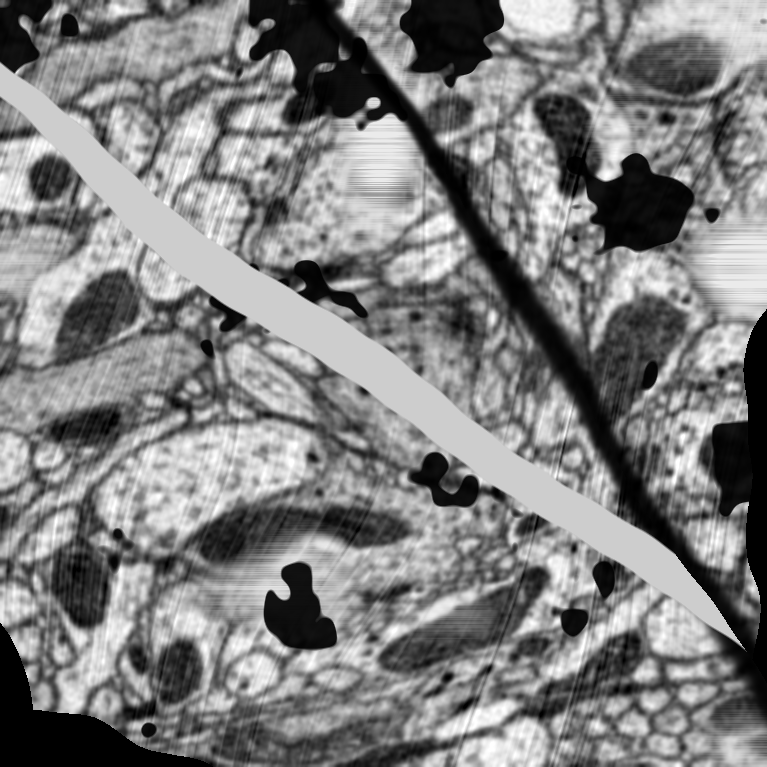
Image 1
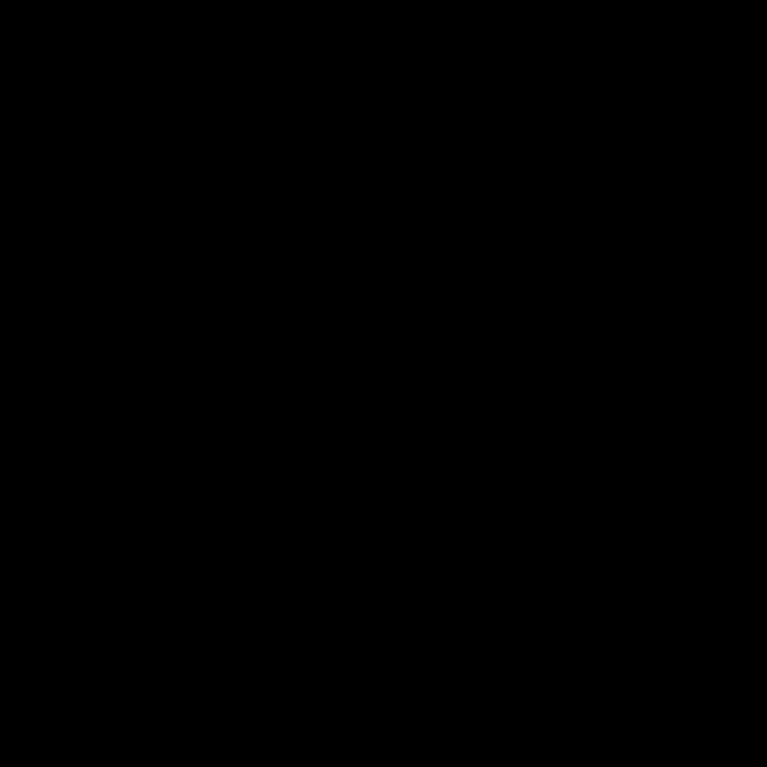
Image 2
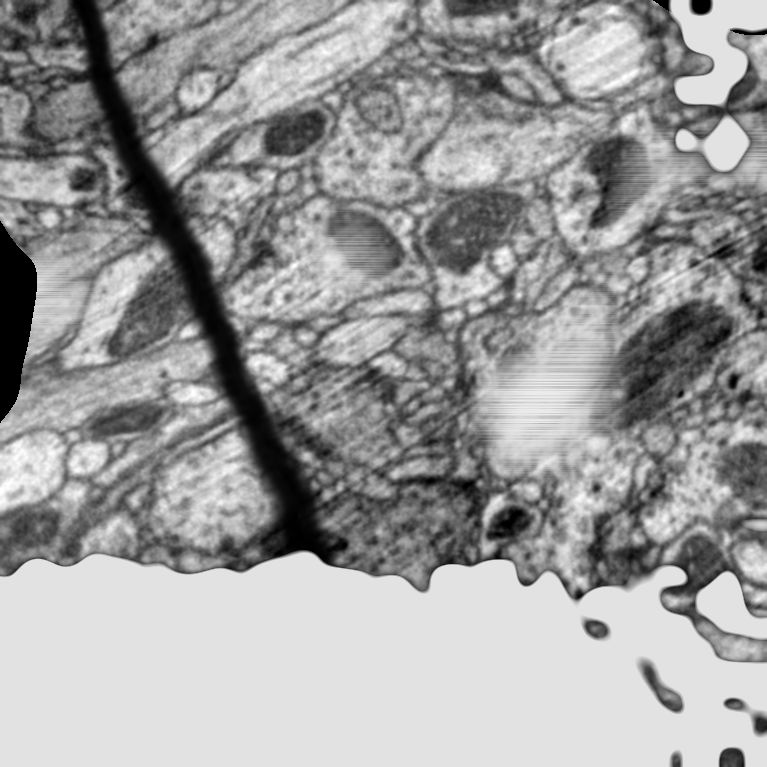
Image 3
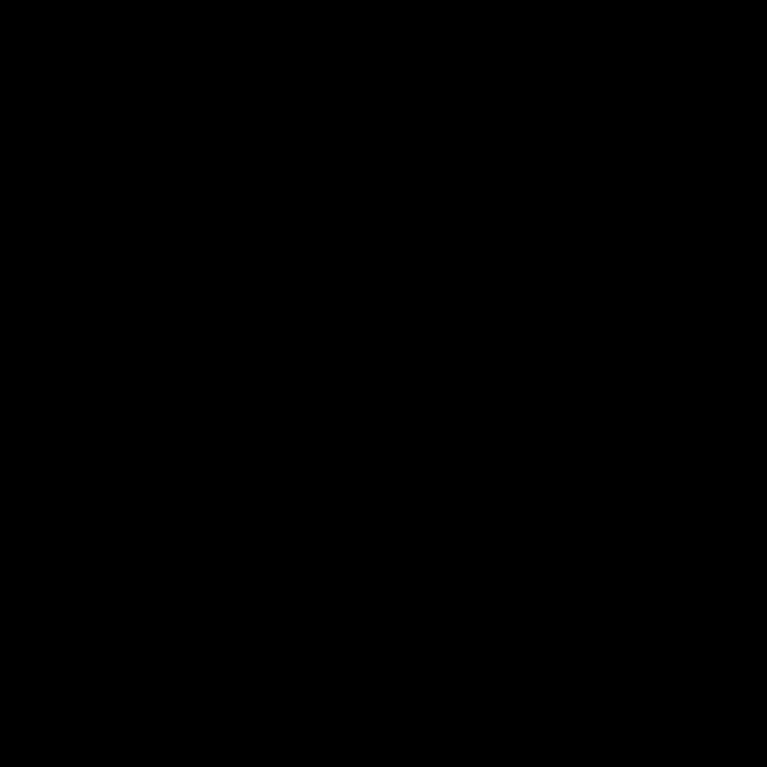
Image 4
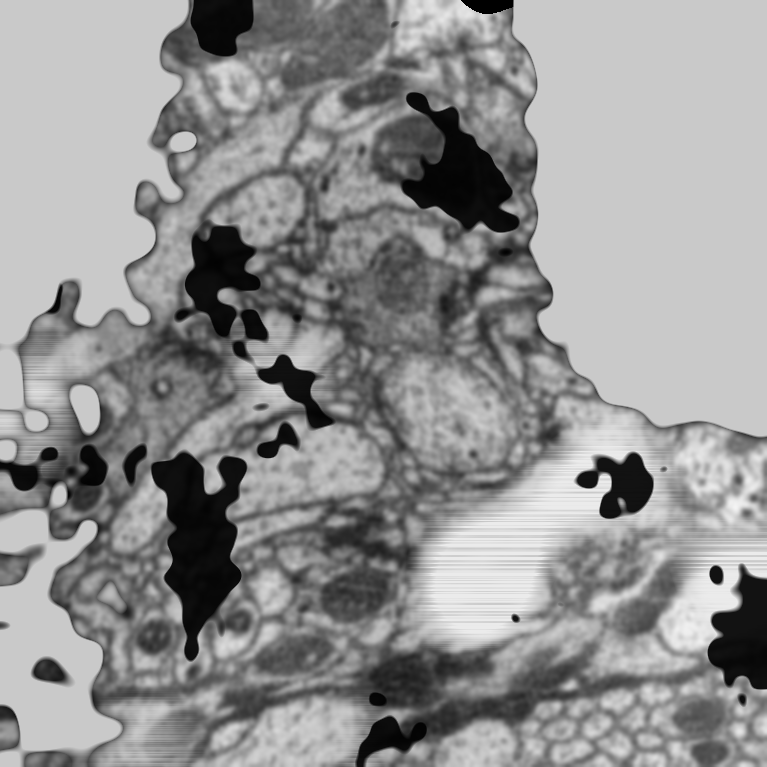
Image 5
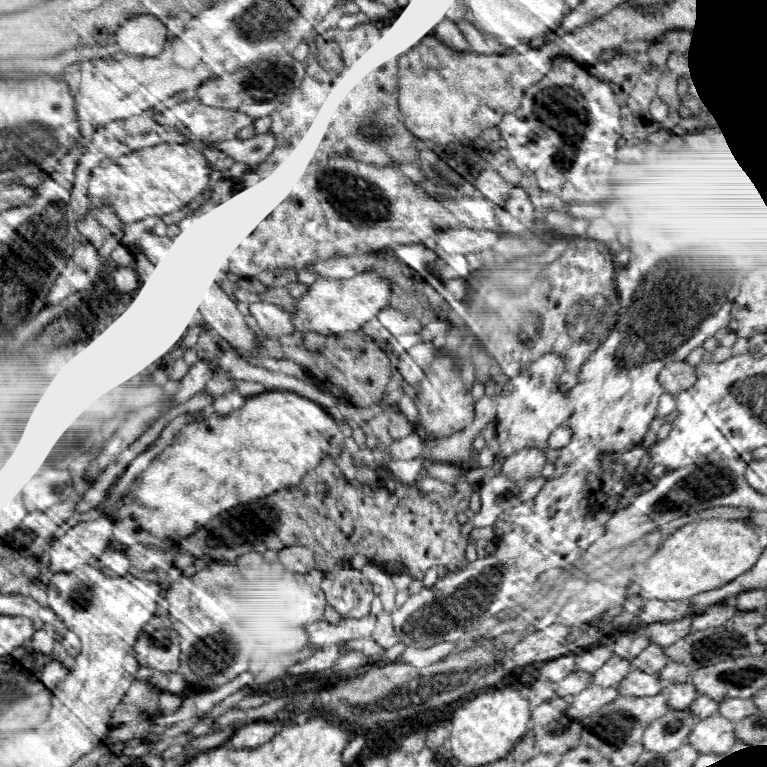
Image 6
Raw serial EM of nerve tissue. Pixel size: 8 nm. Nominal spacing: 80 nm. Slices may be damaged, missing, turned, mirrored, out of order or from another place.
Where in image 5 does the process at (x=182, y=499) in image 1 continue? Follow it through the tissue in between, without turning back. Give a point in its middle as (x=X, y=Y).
(x=304, y=459)

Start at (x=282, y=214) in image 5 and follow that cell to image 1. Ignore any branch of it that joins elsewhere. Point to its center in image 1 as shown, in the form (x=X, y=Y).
(x=206, y=218)

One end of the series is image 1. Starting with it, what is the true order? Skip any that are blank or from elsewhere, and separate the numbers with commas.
1, 3, 6, 5

